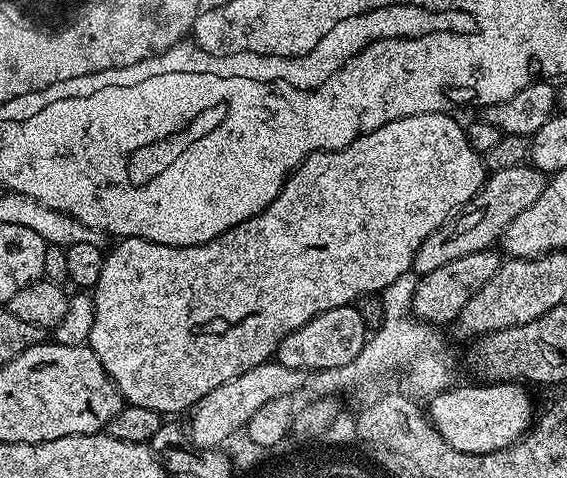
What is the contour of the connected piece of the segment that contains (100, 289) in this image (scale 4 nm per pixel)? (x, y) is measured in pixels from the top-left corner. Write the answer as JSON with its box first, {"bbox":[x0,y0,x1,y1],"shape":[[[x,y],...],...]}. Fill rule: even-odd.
{"bbox":[87,112,489,415],"shape":[[[450,112],[409,115],[405,119],[385,123],[385,127],[377,127],[377,131],[372,133],[363,133],[343,149],[310,153],[294,169],[281,187],[277,199],[273,199],[273,203],[269,203],[265,211],[249,218],[245,223],[237,223],[237,227],[225,231],[220,237],[204,245],[173,247],[140,237],[122,238],[116,244],[119,246],[103,258],[101,279],[97,279],[93,290],[93,329],[89,331],[87,344],[95,352],[97,359],[101,359],[101,367],[105,367],[109,379],[113,379],[124,402],[137,407],[149,407],[149,411],[164,415],[183,412],[186,414],[202,397],[209,395],[209,391],[221,387],[221,383],[229,383],[229,379],[237,379],[237,375],[272,360],[281,339],[297,331],[297,327],[309,323],[309,319],[325,311],[333,311],[333,307],[358,302],[358,297],[367,297],[370,293],[382,294],[383,289],[393,283],[393,279],[412,272],[417,247],[421,247],[421,243],[425,243],[425,239],[429,239],[433,231],[437,231],[452,215],[469,204],[489,176],[481,154],[469,143],[466,128],[462,124],[458,125],[451,116]]]}

